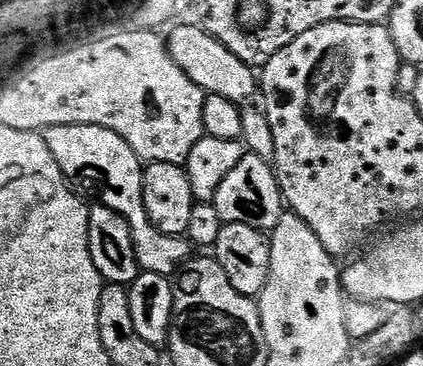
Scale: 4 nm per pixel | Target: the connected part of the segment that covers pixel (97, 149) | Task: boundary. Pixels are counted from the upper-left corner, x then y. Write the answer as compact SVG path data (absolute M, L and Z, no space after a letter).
M76 124L51 126L45 129L43 135L45 145L51 150L55 162L59 162L72 187L80 190L86 197L94 196L92 199L96 203L115 210L131 226L135 258L141 272L172 277L190 259L191 244L185 236L165 234L151 222L143 206L143 161L137 157L135 150L131 150L131 146L127 146L127 142L123 142L123 138L119 138L119 134L115 134L115 130L94 124Z

